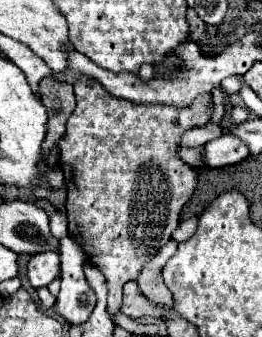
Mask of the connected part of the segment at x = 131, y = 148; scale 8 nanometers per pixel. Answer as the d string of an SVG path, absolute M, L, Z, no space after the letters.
M86 77L74 83L74 95L76 109L66 121L62 141L58 141L58 167L64 173L66 189L70 183L70 199L66 201L68 233L84 247L88 261L104 273L108 283L108 311L120 313L124 283L138 277L142 263L170 241L178 227L180 209L196 189L198 175L190 165L180 163L178 149L184 131L202 127L210 121L213 102L211 95L203 95L198 101L192 101L188 109L172 109L172 105L140 105L110 95L96 79Z

